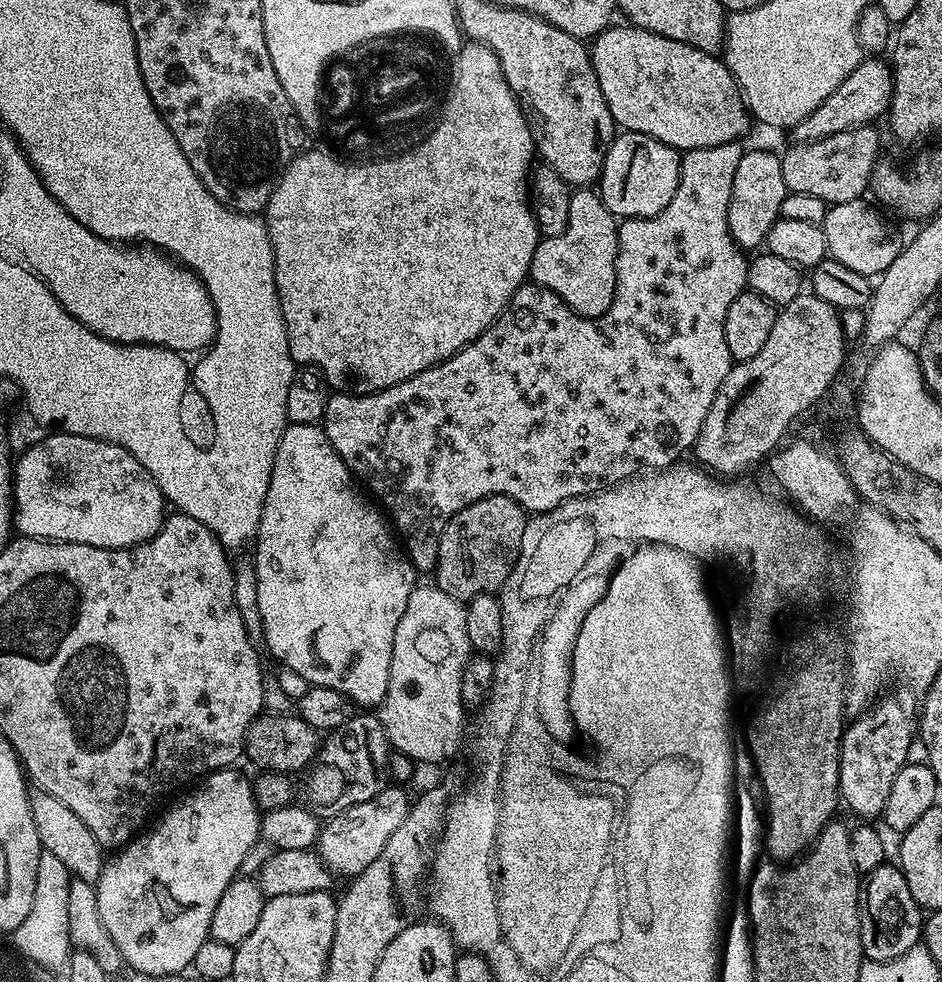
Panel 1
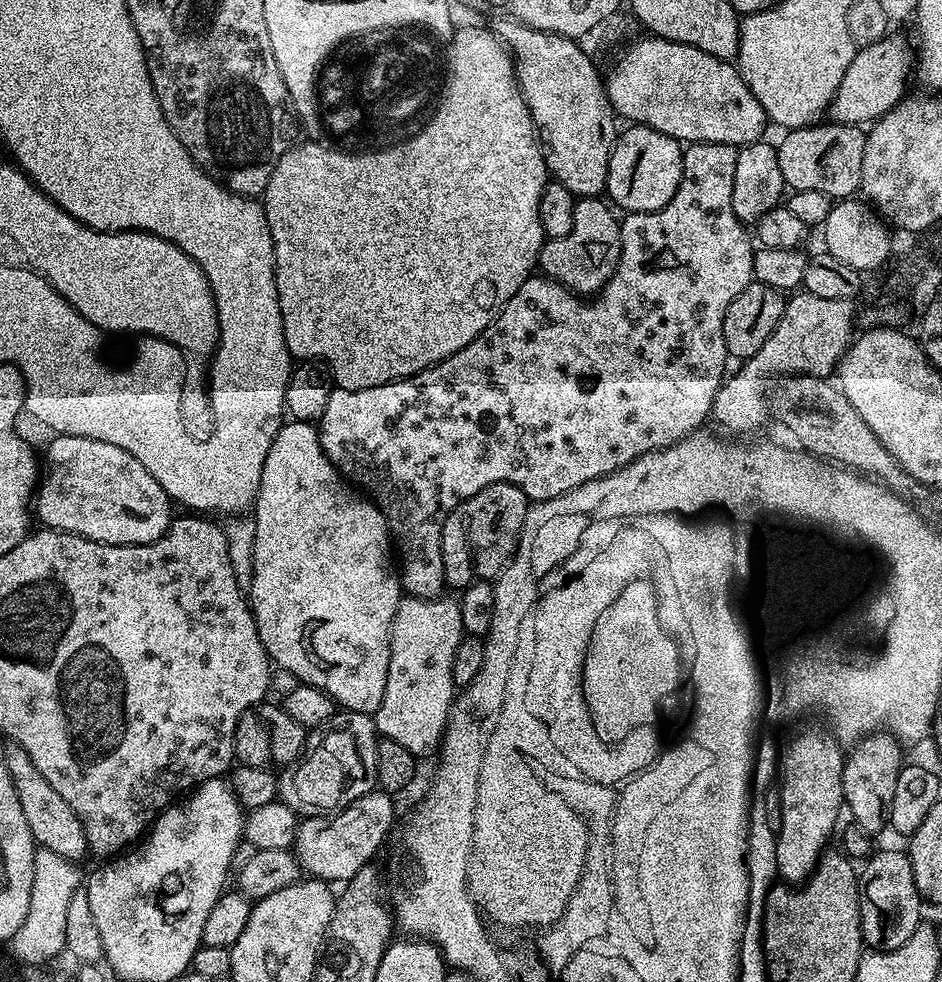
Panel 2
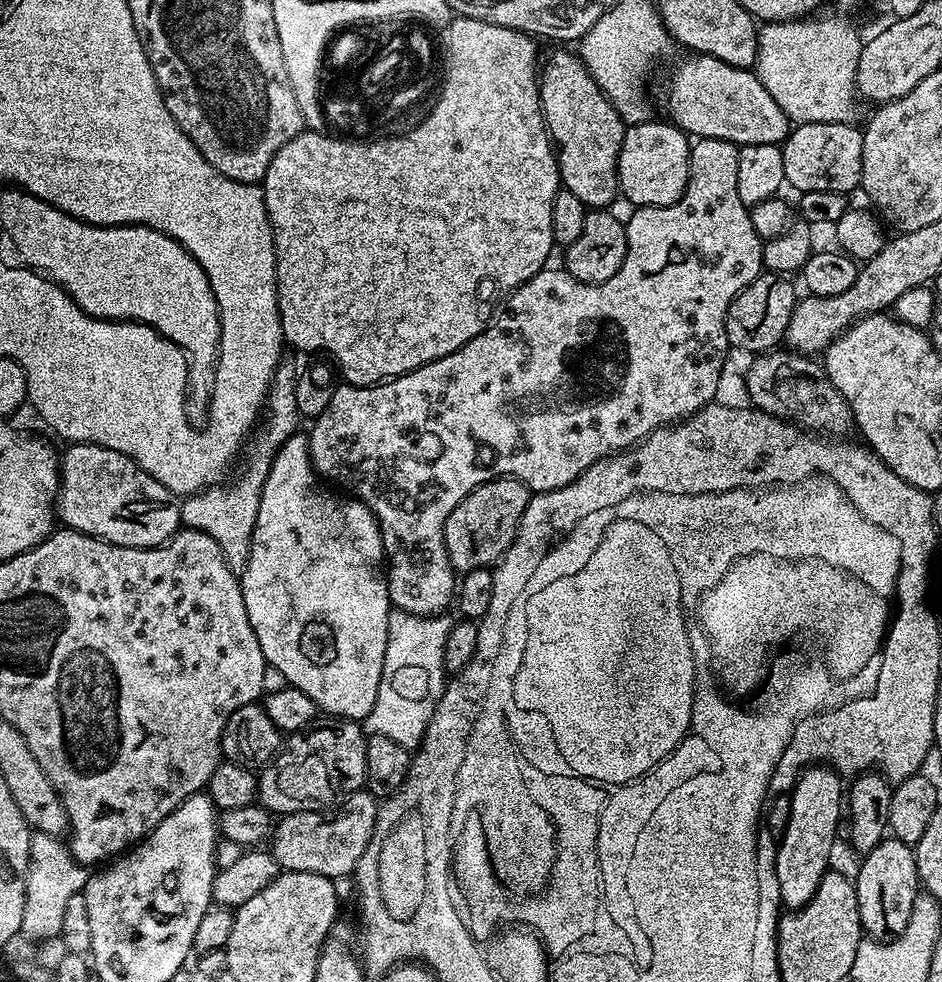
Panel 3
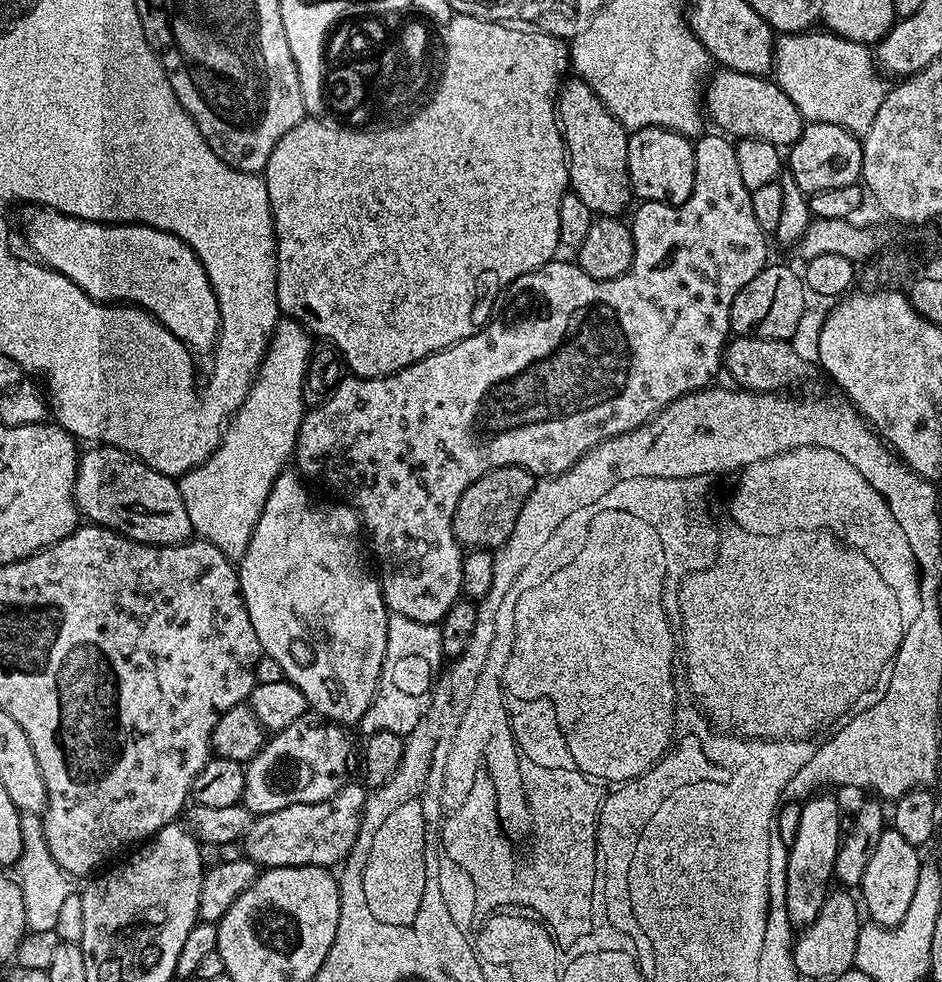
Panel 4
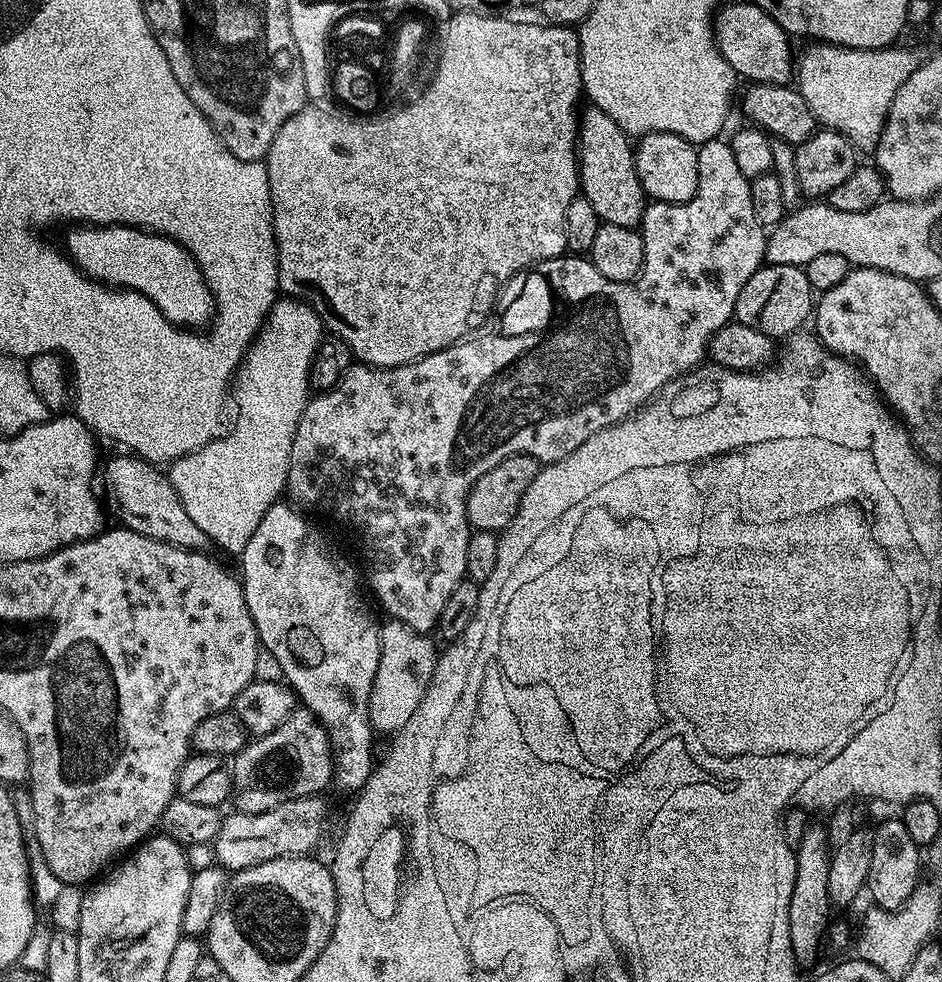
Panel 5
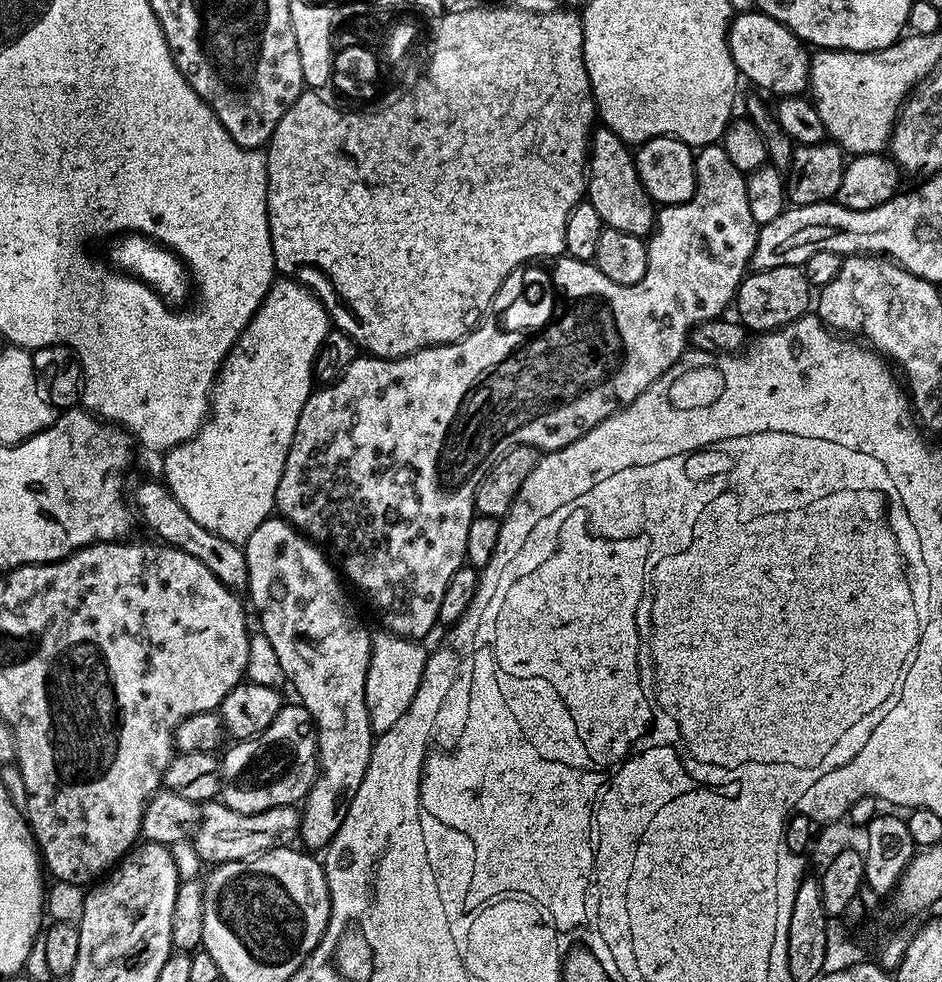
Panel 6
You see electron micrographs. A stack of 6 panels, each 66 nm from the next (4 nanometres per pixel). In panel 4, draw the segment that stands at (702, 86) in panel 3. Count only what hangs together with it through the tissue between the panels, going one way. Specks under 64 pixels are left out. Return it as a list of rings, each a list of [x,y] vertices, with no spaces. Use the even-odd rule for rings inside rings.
[[[716,70],[711,73],[702,97],[709,121],[717,124],[721,133],[732,138],[762,138],[777,146],[790,146],[802,134],[806,121],[786,98],[775,79],[751,76],[741,72]]]

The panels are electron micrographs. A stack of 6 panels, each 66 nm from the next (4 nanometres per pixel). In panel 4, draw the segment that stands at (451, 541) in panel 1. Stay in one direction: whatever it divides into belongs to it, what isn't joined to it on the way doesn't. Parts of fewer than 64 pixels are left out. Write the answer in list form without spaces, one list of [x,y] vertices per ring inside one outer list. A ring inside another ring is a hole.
[[[502,466],[482,474],[482,478],[478,478],[462,494],[454,510],[456,541],[468,550],[499,550],[510,538],[514,522],[518,522],[518,514],[522,514],[522,506],[526,506],[526,498],[530,498],[537,483],[537,477],[530,470],[518,466]]]

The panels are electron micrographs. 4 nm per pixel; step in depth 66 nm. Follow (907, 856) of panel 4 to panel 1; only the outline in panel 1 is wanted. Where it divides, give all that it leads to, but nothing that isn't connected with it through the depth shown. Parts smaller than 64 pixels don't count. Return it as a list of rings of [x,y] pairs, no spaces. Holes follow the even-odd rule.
[[[885,862],[867,873],[860,897],[860,937],[867,959],[886,962],[906,954],[906,950],[921,943],[924,922],[922,909],[914,902],[899,866]]]

